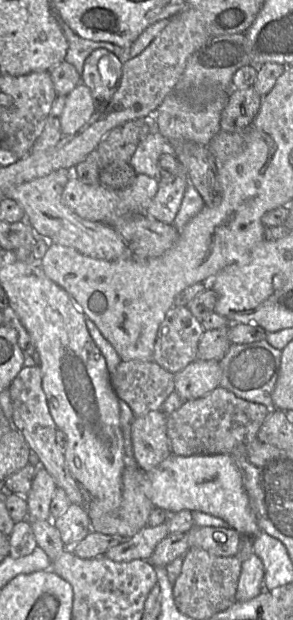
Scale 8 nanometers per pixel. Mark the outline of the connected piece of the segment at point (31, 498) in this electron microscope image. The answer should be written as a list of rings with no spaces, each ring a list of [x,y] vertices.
[[[39,467],[25,496],[28,504],[28,520],[51,519],[50,503],[56,489],[52,476],[43,467]]]

